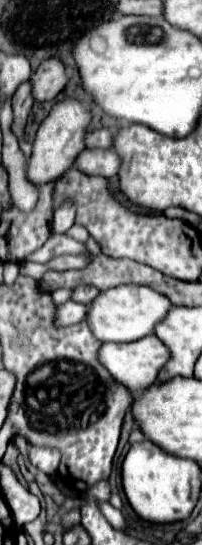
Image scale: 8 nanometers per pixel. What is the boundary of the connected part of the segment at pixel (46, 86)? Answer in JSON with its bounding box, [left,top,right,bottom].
[29,58,67,102]

